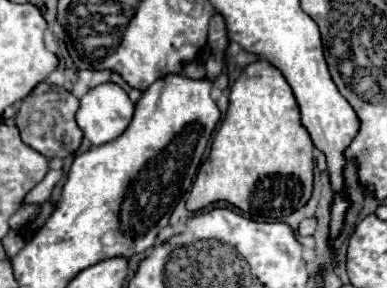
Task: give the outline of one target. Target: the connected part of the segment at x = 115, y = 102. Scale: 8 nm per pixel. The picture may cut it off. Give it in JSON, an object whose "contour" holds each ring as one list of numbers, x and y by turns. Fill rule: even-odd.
{"contour":[[102,83,98,87,88,89,88,93,80,99,80,109,76,113,76,123,84,131,84,137,92,141,92,145,108,143,124,133,124,129,130,125,134,115,134,103,130,101,128,93,116,85,116,83]]}

